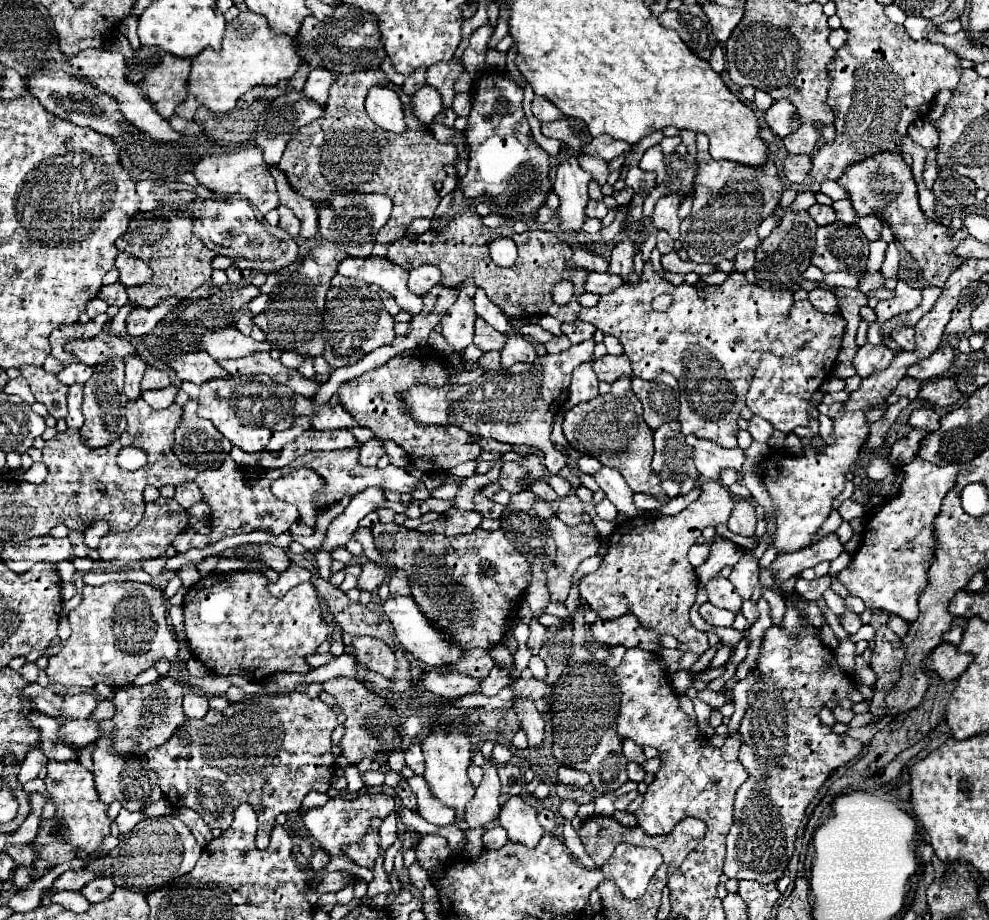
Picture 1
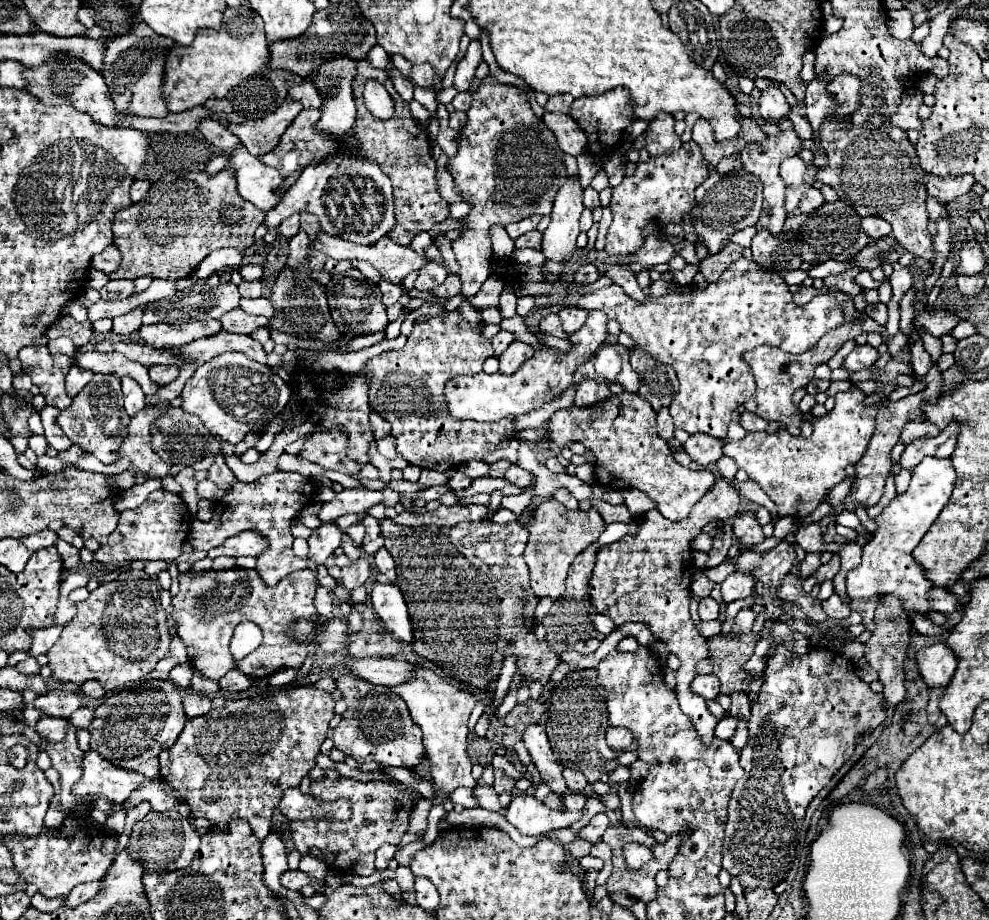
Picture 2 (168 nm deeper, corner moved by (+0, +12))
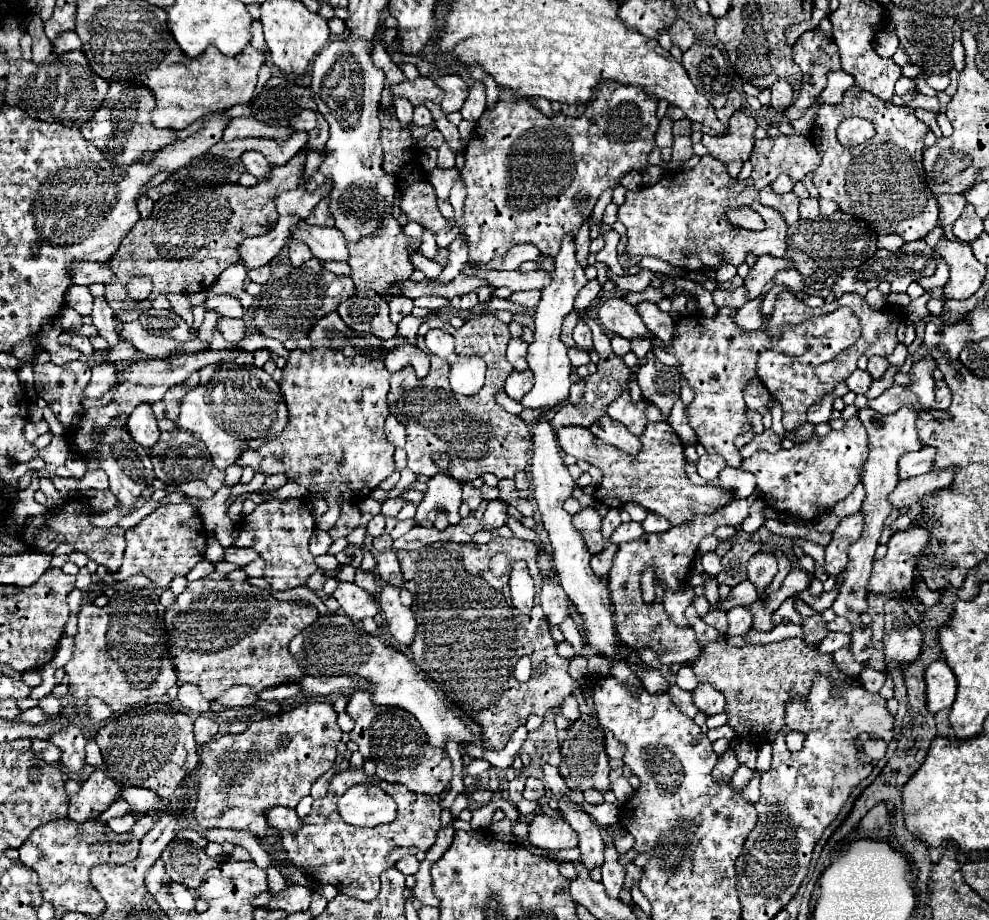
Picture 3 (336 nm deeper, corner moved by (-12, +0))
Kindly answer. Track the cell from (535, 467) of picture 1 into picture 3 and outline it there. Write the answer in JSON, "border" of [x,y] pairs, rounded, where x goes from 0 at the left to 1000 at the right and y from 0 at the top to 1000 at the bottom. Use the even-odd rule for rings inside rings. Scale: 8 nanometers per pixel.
{"border":[[[509,521],[509,523],[505,523],[503,532],[505,532],[505,536],[507,536],[507,545],[511,545],[513,549],[517,549],[517,551],[521,551],[521,553],[523,553],[523,547],[525,547],[525,545],[533,545],[533,542],[521,540],[521,523],[519,523],[519,521]]]}

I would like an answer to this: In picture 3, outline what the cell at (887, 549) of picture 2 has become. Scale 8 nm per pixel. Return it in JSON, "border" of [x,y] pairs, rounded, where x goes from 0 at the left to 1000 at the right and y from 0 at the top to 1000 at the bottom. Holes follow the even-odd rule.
{"border":[[[923,568],[917,577],[905,579],[897,590],[897,603],[893,610],[883,610],[879,629],[881,645],[919,645],[923,638],[923,618],[929,603],[937,595],[940,578]]]}

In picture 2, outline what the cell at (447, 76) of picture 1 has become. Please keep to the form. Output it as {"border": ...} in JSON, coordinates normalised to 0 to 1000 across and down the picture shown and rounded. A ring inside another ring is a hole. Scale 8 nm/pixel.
{"border":[[[434,68],[418,71],[416,84],[418,84],[418,90],[428,92],[428,95],[436,95],[438,87],[440,86],[440,75],[438,75]]]}

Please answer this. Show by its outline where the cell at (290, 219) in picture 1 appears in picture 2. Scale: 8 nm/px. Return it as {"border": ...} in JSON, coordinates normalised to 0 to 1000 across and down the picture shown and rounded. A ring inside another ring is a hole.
{"border":[[[302,232],[290,236],[290,238],[282,245],[282,251],[284,251],[284,255],[288,255],[288,258],[298,255],[298,251],[302,251]]]}

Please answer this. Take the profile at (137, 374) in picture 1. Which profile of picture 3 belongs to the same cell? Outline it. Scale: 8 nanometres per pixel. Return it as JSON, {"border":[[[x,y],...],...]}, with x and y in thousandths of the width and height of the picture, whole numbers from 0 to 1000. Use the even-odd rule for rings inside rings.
{"border":[[[145,438],[145,442],[137,442],[128,458],[128,468],[134,475],[134,479],[147,488],[153,488],[161,479],[161,464],[159,455],[155,453],[153,440]]]}

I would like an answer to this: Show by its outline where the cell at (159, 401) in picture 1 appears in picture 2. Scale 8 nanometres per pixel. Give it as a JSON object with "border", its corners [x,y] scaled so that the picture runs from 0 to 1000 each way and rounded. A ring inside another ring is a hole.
{"border":[[[80,382],[76,386],[76,397],[84,401],[92,401],[94,405],[116,405],[118,410],[132,408],[143,421],[149,432],[161,425],[161,416],[151,412],[151,401],[143,395],[134,395],[124,390],[120,384],[94,384],[94,382]]]}

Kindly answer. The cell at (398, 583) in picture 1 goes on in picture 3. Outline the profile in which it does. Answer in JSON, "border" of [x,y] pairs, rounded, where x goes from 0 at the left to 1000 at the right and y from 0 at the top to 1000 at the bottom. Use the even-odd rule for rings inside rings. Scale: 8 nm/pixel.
{"border":[[[391,597],[391,599],[377,599],[377,605],[381,610],[379,623],[389,632],[395,634],[399,638],[407,636],[407,625],[403,618],[403,610],[401,610],[401,599],[399,597]]]}

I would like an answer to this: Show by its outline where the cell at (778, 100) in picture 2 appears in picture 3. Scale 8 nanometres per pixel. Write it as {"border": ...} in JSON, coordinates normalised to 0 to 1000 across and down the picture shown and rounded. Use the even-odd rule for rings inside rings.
{"border":[[[786,86],[780,92],[780,116],[786,123],[792,123],[802,110],[802,95],[794,86]]]}

